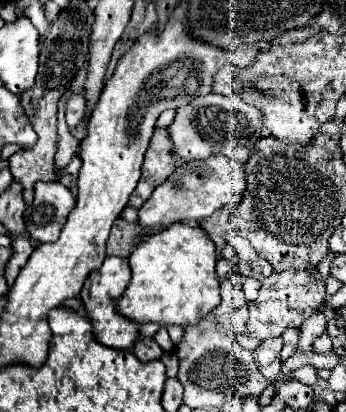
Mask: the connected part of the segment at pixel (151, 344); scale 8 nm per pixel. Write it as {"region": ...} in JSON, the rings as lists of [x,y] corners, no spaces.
{"region":[[[141,338],[137,340],[137,344],[133,346],[133,354],[141,360],[141,362],[151,362],[151,360],[159,360],[163,350],[159,348],[159,344],[153,338]]]}

